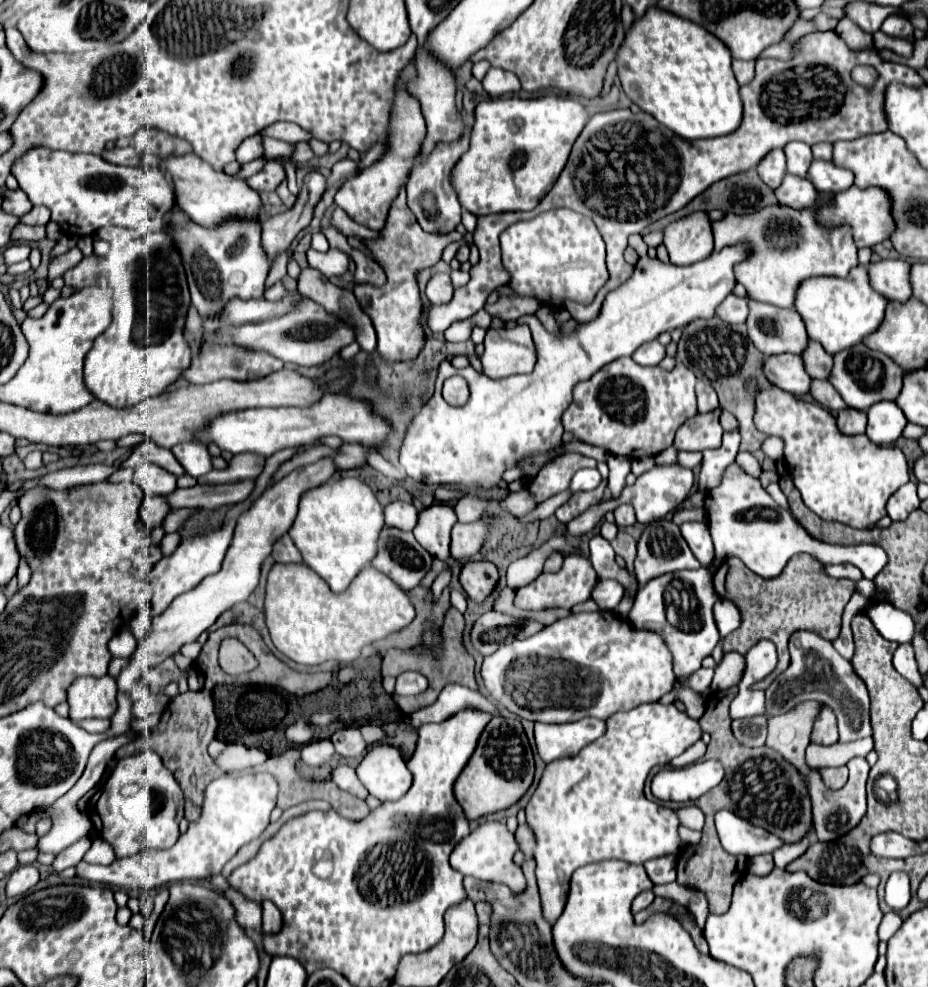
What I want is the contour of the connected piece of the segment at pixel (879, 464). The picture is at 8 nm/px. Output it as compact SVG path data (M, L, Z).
M780 388L762 390L758 394L754 422L758 430L770 436L780 436L784 440L784 458L790 474L794 476L794 486L800 490L804 504L822 520L834 520L852 528L872 528L880 518L886 516L888 498L910 480L910 468L900 448L872 444L866 434L842 434L836 426L836 418L826 408L816 402L796 398L794 394L788 394Z

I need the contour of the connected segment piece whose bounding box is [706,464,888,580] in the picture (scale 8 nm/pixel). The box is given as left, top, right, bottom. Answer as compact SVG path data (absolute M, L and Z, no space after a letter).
M730 464L724 472L720 486L712 488L706 496L706 514L708 526L716 548L716 564L726 558L740 558L750 570L760 570L764 578L772 578L782 572L788 558L794 554L806 552L816 556L822 564L844 564L852 562L864 574L864 578L872 580L888 562L886 552L876 544L858 544L858 546L840 546L828 544L812 538L794 516L780 508L774 498L762 488L760 480L746 474L738 464Z

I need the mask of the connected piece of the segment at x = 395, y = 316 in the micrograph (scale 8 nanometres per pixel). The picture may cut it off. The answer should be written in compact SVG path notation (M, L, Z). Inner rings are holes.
M402 190L398 198L392 202L386 226L382 230L380 240L370 240L366 246L372 250L374 260L384 266L384 272L388 276L388 282L382 288L374 288L368 284L360 284L354 288L354 296L360 302L362 310L370 316L376 336L378 336L378 346L376 352L380 358L390 360L390 362L406 362L406 360L416 360L420 350L424 348L426 334L420 324L422 318L422 298L416 282L416 270L422 266L434 266L444 250L444 242L440 234L430 234L420 228L416 222L414 214L406 206L406 192Z

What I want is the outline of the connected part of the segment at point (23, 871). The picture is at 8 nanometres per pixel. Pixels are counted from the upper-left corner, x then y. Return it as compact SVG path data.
M34 864L28 866L18 866L10 876L8 876L8 884L6 884L6 896L22 896L26 894L36 882L38 882L40 874L38 868Z

